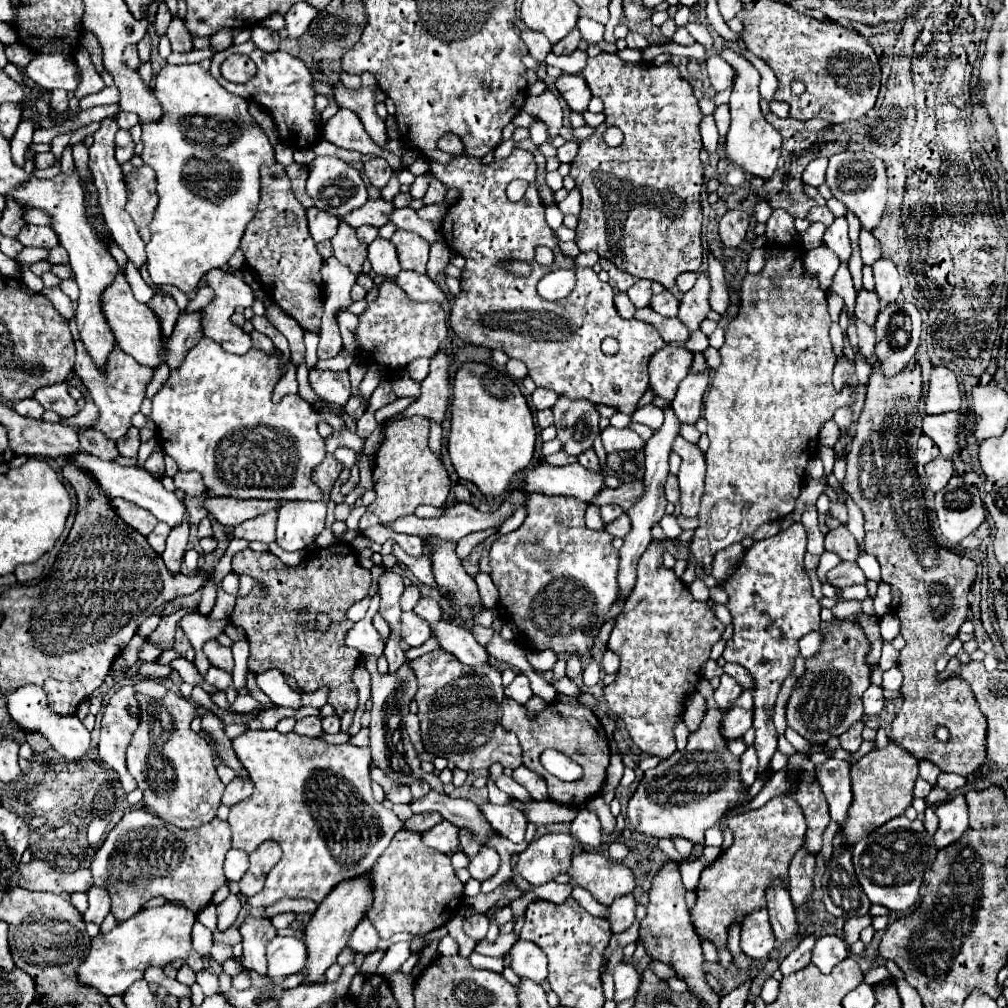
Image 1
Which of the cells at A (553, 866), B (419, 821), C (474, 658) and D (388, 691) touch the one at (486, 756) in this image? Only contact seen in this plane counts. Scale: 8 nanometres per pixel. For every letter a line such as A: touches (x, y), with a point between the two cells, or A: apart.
A: apart
B: apart
C: touches (461, 660)
D: touches (415, 677)

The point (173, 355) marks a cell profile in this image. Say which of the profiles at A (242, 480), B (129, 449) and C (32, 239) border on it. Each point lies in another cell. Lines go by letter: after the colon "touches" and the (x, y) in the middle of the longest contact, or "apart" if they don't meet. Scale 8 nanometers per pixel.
A: touches (186, 353)
B: apart
C: apart

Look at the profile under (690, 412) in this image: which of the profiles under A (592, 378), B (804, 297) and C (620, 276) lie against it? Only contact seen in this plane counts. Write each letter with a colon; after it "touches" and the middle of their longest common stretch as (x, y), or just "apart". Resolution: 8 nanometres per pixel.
A: apart
B: touches (705, 393)
C: apart

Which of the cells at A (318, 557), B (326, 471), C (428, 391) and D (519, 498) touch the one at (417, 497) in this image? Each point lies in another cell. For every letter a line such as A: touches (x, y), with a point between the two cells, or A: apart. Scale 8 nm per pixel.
A: apart
B: apart
C: touches (414, 415)
D: touches (401, 517)

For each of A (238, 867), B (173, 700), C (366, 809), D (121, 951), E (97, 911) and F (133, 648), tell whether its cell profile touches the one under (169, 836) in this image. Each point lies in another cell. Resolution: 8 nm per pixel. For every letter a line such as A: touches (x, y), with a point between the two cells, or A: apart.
A: touches (223, 866)
B: touches (178, 826)
C: touches (230, 832)
D: touches (182, 906)
E: touches (108, 894)
F: apart

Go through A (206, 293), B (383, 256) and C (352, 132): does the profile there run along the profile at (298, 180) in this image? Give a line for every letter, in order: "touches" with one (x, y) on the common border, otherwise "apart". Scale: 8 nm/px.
A: apart
B: apart
C: apart

